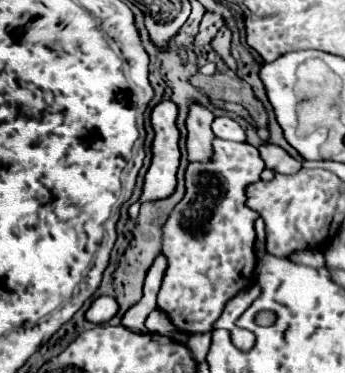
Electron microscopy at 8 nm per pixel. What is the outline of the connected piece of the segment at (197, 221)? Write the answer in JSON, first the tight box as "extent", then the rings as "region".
{"extent":[157,138,265,334],"region":[[[215,138],[213,142],[215,156],[211,164],[189,164],[185,172],[185,198],[175,206],[169,220],[163,226],[163,256],[169,260],[165,280],[161,284],[157,306],[163,310],[171,322],[185,334],[203,334],[211,332],[215,320],[221,316],[227,300],[237,292],[249,286],[251,276],[255,276],[255,230],[253,222],[257,212],[245,206],[245,186],[259,180],[259,174],[265,168],[259,150],[247,142],[229,142]]]}

